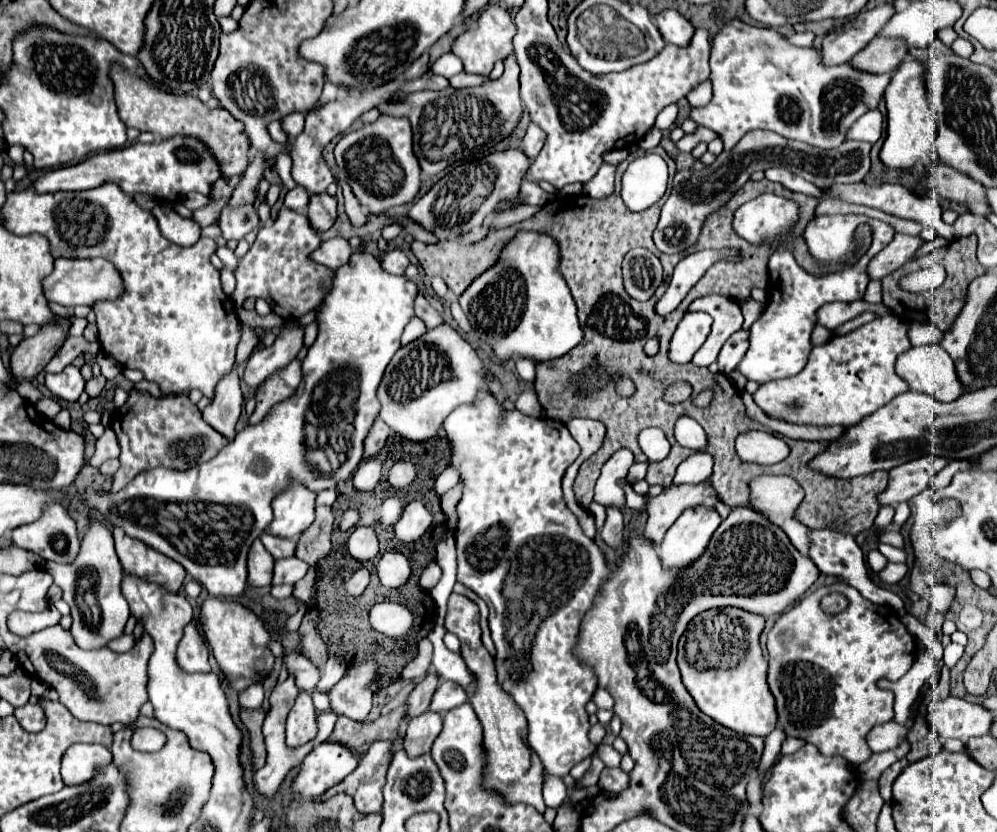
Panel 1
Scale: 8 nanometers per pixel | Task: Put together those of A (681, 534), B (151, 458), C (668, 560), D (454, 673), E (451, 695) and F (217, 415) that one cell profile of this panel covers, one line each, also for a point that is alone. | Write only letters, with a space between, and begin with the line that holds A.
A C
B
D
E
F

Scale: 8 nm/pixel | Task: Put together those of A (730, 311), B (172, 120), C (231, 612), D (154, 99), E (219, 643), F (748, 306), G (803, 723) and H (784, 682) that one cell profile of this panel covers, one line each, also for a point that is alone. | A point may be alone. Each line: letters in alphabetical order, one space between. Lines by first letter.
A
B D
C E
F
G H

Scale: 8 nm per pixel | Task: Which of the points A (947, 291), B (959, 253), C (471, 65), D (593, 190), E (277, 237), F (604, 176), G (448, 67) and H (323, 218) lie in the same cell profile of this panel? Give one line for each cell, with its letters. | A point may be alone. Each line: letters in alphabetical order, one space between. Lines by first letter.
A B
C
D F
E
G
H

